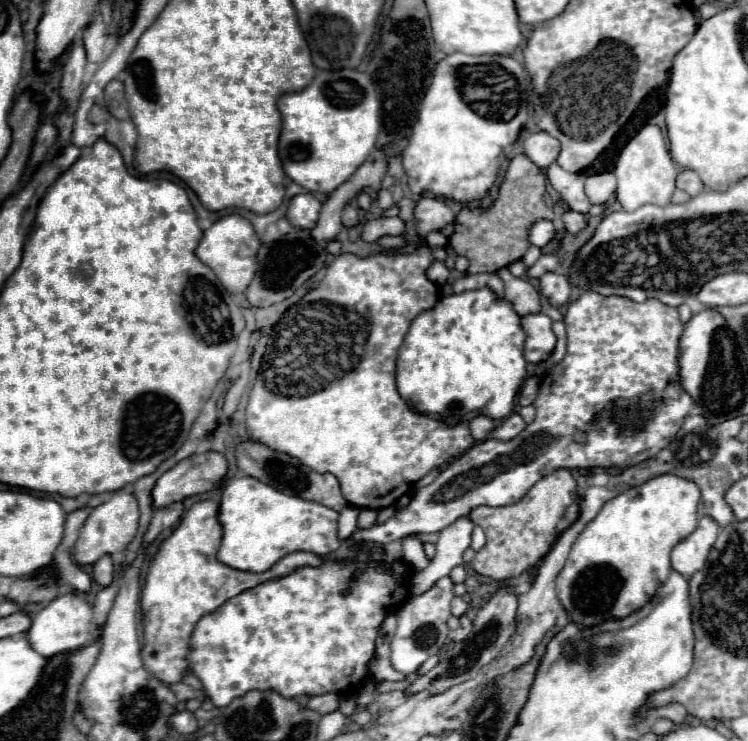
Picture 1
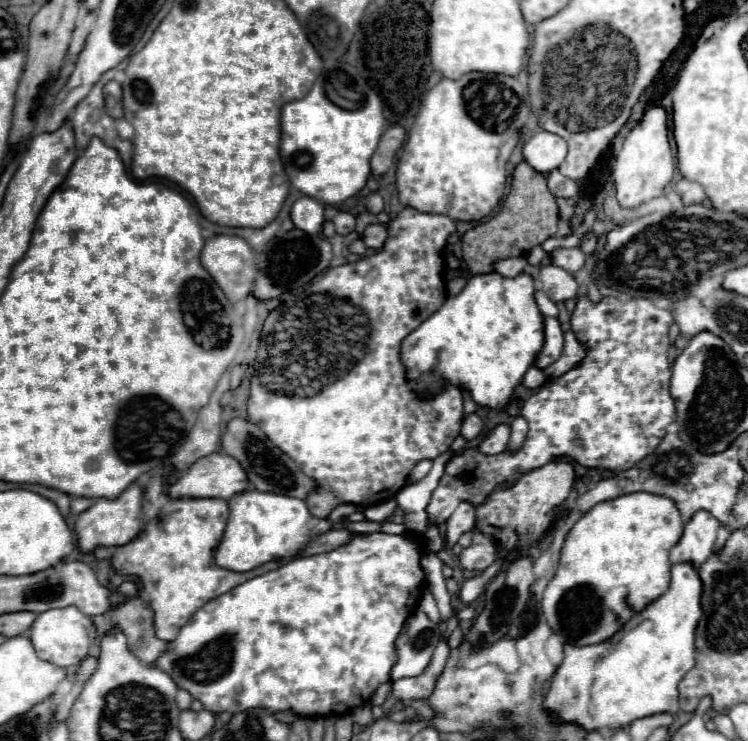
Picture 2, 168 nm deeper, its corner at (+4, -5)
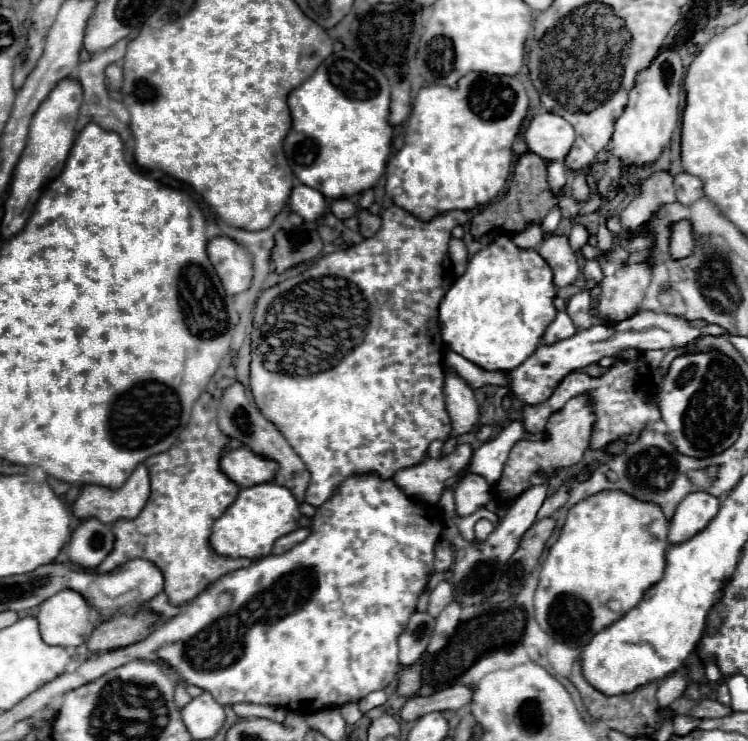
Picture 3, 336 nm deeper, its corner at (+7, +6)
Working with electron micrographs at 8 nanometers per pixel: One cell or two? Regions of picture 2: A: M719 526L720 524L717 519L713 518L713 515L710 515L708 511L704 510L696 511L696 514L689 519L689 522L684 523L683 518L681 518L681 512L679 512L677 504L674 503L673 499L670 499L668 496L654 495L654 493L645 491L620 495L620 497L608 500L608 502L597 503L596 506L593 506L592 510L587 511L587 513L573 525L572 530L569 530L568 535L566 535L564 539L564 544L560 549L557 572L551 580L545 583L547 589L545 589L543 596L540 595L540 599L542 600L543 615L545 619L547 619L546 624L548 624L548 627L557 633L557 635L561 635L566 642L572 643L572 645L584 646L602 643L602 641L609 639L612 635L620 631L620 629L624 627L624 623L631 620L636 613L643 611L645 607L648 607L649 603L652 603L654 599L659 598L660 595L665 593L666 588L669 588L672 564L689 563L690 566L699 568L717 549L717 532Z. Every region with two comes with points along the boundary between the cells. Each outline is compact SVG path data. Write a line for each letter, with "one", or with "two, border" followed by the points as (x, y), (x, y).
A: two, border (685, 523), (682, 535), (670, 548), (669, 560), (672, 563)

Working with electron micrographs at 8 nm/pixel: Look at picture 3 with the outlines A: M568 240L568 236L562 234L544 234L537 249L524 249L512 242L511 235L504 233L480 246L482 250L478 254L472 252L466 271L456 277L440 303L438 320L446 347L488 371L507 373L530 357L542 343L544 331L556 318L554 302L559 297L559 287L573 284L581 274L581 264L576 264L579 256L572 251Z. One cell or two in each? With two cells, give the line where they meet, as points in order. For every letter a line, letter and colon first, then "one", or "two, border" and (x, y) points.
A: two, border (537, 249), (537, 253), (551, 269), (553, 282), (558, 287)

